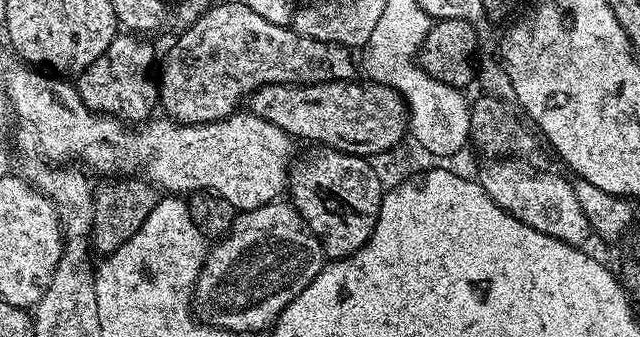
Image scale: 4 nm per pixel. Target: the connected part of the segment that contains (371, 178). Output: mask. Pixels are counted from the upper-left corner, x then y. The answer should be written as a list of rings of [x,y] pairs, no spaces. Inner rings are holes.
[[[325,146],[317,150],[293,161],[288,173],[288,200],[322,243],[323,253],[330,260],[343,260],[368,242],[380,214],[384,191],[367,157]]]

